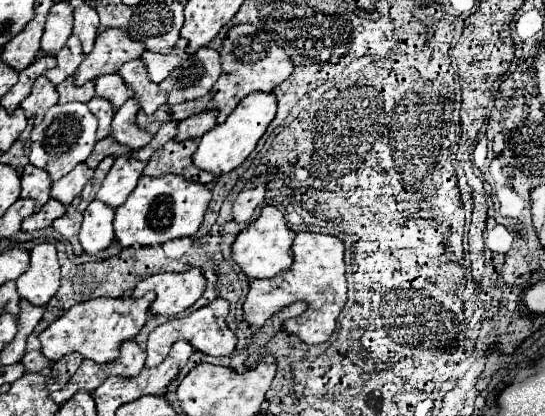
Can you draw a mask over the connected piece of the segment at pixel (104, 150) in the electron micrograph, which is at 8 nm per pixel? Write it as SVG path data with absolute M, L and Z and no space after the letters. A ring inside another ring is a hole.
M106 137L106 139L102 139L102 141L96 143L96 147L94 147L92 155L88 157L86 165L88 165L90 169L96 169L96 165L98 165L104 157L108 157L108 155L112 155L112 157L122 157L122 155L126 155L126 153L130 153L130 147L124 147L124 145L120 147L116 141L112 141L112 137Z

